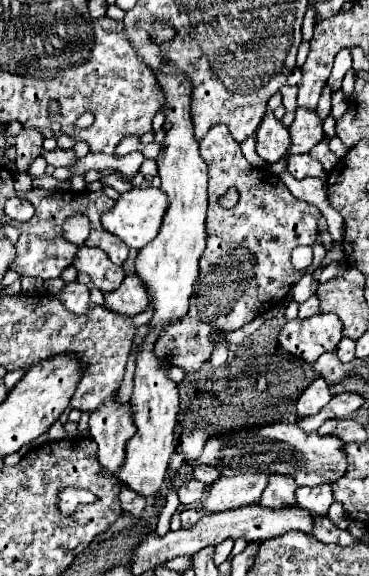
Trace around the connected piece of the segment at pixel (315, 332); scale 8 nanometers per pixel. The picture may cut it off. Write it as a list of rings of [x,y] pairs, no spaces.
[[[316,314],[316,316],[306,318],[306,320],[300,320],[300,318],[290,320],[290,322],[286,322],[286,326],[278,334],[278,344],[288,354],[292,354],[296,358],[302,358],[310,364],[314,360],[318,360],[324,352],[334,352],[340,340],[342,340],[342,322],[334,314]]]

